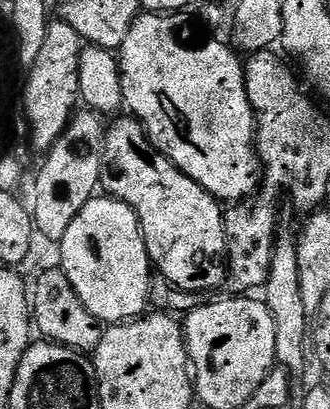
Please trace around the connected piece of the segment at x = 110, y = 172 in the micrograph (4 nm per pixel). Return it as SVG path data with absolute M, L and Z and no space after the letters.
M117 120L104 132L101 187L115 200L132 206L144 234L151 265L157 271L159 268L173 287L195 294L221 289L227 269L206 263L221 257L226 250L223 205L159 152L137 120Z

